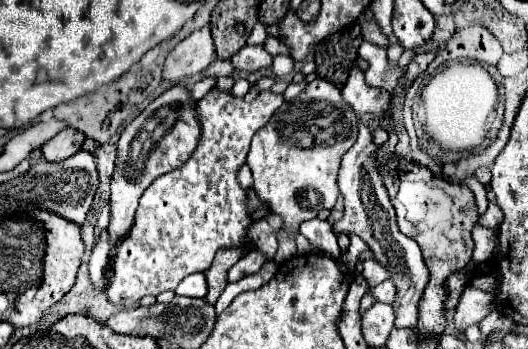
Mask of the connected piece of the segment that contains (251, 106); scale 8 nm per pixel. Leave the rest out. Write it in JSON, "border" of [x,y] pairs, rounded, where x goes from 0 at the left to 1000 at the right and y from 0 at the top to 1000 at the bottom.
{"border":[[[411,252],[396,258],[373,292],[373,327],[381,344],[381,401],[373,430],[339,487],[301,504],[275,544],[263,573],[244,676],[237,676],[237,688],[225,688],[222,711],[214,716],[210,768],[199,779],[199,802],[206,802],[206,814],[195,814],[195,842],[210,871],[244,883],[278,842],[297,848],[313,831],[331,831],[350,791],[366,779],[392,779],[415,711],[453,711],[464,699],[479,625],[468,596],[468,550],[449,521],[449,493],[464,470],[479,384],[509,350],[509,338],[536,292],[536,269],[521,269],[513,258],[494,264],[479,292],[464,292],[464,281],[441,275],[438,258]]]}

